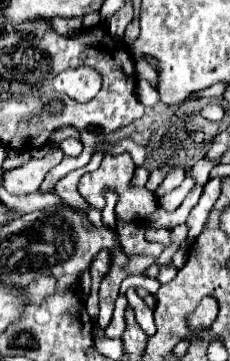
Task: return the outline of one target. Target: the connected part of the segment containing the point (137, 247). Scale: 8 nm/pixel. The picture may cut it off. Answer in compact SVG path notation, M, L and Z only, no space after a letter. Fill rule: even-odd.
M116 220L116 232L120 232L120 246L124 250L124 254L134 256L134 254L142 254L142 256L154 256L158 258L164 250L162 244L156 242L148 242L142 234L142 226L136 222L124 222L124 220Z

